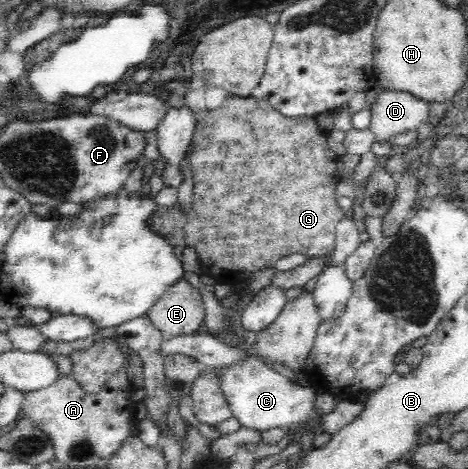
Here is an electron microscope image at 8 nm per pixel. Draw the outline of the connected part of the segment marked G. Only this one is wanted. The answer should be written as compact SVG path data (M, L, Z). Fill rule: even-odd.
M257 94L242 98L226 98L223 105L217 109L207 111L206 116L202 120L198 120L195 130L193 131L192 140L188 144L185 152L185 160L192 167L194 175L194 196L192 196L192 204L188 210L184 210L178 202L171 206L158 206L150 217L145 220L147 230L150 230L156 237L164 238L173 248L181 246L192 248L198 256L203 272L210 273L213 277L238 276L238 272L245 277L246 272L257 271L259 269L274 267L276 261L282 256L290 256L290 254L302 253L308 258L325 258L332 254L335 248L335 237L337 224L346 219L346 214L342 207L338 206L338 196L336 195L336 186L342 180L340 179L336 161L338 155L327 145L328 133L316 122L315 116L302 115L301 117L290 118L276 110L266 99L259 97Z

